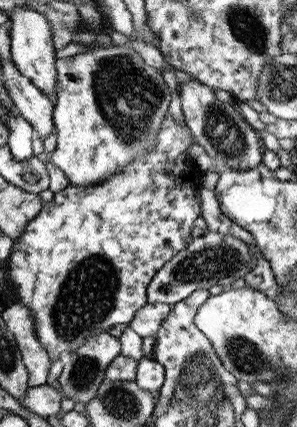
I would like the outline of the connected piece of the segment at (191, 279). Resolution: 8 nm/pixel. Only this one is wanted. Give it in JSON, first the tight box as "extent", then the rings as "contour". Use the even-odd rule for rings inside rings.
{"extent":[148,231,253,306],"contour":[[[207,231],[202,236],[193,238],[183,251],[175,254],[156,273],[148,285],[148,303],[166,303],[172,306],[197,290],[208,290],[212,285],[229,287],[236,279],[244,278],[251,271],[251,265],[253,255],[243,239]]]}

